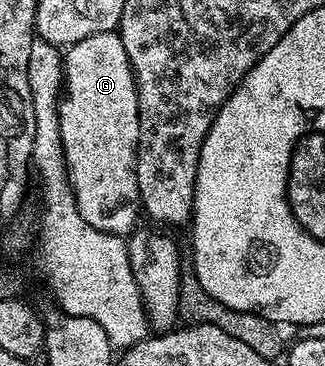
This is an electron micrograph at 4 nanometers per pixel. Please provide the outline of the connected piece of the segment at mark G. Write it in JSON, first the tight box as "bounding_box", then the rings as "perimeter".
{"bounding_box":[57,33,141,235],"perimeter":[[[118,33],[94,34],[66,47],[63,89],[57,105],[67,179],[71,181],[71,191],[75,193],[75,203],[81,216],[85,216],[90,226],[104,230],[106,234],[130,235],[136,229],[135,221],[141,218],[135,175],[135,157],[139,147],[139,88]]]}

